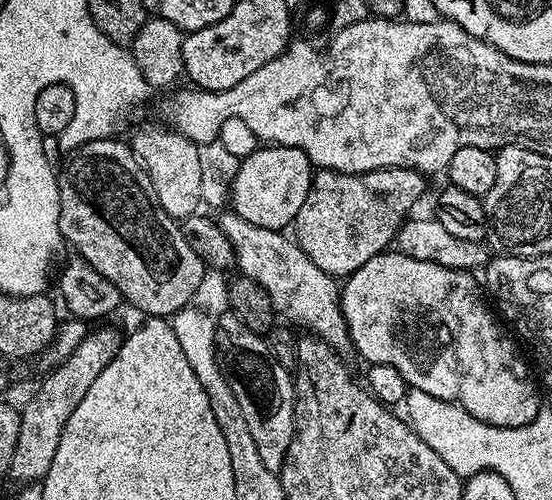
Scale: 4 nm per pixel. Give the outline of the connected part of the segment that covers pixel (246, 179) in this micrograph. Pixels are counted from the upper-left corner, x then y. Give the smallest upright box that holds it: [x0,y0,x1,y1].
[229,146,315,232]

